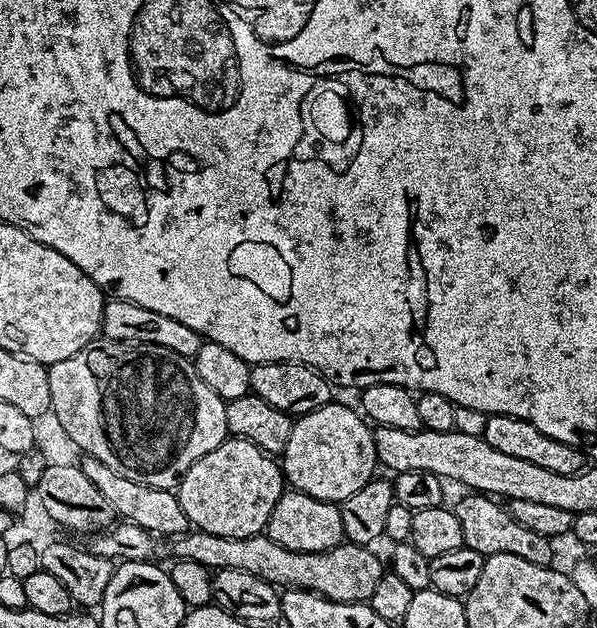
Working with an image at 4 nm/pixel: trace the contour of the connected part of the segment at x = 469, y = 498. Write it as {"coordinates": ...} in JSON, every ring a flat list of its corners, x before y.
{"coordinates":[[473,491,465,494,452,505,456,520,460,523,460,532,464,534,463,545,472,551,480,551,484,558,492,555,520,555,520,559,528,559,528,563,549,566,554,557,555,542,549,537,538,535,524,523,520,523,511,515,509,508,501,500,484,493]]}

